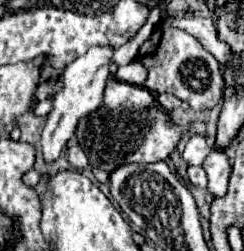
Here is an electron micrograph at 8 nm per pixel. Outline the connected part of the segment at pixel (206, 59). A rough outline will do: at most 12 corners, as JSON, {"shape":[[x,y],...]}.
{"shape":[[157,26],[143,86],[193,110],[223,98],[219,62],[197,38]]}

